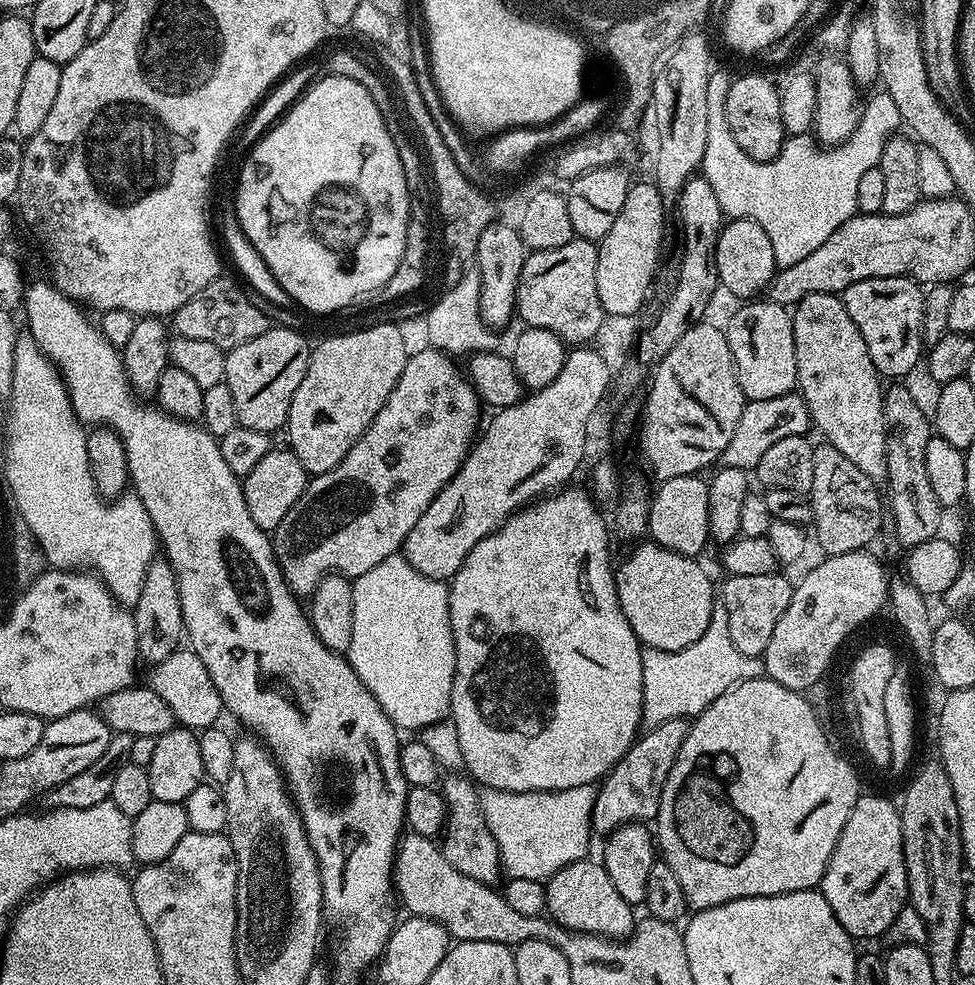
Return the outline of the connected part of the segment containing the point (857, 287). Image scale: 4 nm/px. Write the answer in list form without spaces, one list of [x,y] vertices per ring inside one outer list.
[[[891,276],[890,278],[866,278],[862,282],[854,282],[842,293],[842,299],[846,306],[846,314],[850,314],[850,318],[854,322],[854,326],[858,326],[858,334],[862,334],[862,342],[866,342],[866,350],[870,350],[870,358],[874,362],[877,372],[881,377],[896,376],[892,378],[904,378],[907,372],[912,372],[916,368],[916,363],[922,360],[922,341],[920,338],[920,327],[922,326],[922,306],[924,305],[925,289],[916,281],[911,280],[909,276]]]

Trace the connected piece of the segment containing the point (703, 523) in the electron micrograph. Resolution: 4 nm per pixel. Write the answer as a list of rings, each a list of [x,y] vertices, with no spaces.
[[[699,475],[679,476],[669,480],[661,480],[655,485],[648,501],[648,530],[651,543],[660,544],[666,550],[674,550],[683,556],[699,557],[700,551],[710,544],[708,534],[708,480]]]

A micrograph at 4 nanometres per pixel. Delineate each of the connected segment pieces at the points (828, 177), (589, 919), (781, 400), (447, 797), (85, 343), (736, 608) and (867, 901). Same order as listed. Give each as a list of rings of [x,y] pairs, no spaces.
[[[716,70],[709,75],[706,86],[706,154],[700,163],[702,174],[706,182],[710,182],[710,190],[714,190],[714,198],[718,200],[721,213],[733,220],[758,222],[758,226],[766,230],[770,246],[774,246],[777,265],[780,268],[794,266],[794,262],[802,262],[802,258],[809,256],[813,250],[818,250],[818,246],[822,246],[822,242],[826,242],[826,238],[830,238],[830,234],[834,234],[834,230],[838,230],[842,222],[857,215],[858,181],[862,179],[862,174],[866,174],[866,170],[879,165],[888,137],[899,129],[896,127],[901,127],[900,111],[888,92],[877,90],[865,104],[863,101],[856,128],[850,138],[840,144],[823,148],[813,143],[807,135],[788,136],[773,160],[755,161],[739,148],[724,117],[729,85],[730,76],[724,72]]]
[[[592,859],[570,862],[570,866],[562,866],[562,870],[549,878],[546,882],[547,915],[570,932],[602,936],[605,940],[622,940],[632,933],[634,927],[633,905],[628,904],[622,894],[618,894],[603,863],[599,859]]]
[[[795,391],[769,400],[748,400],[742,410],[742,418],[738,418],[738,426],[734,426],[734,434],[722,453],[723,463],[729,468],[755,469],[762,454],[766,454],[774,442],[782,442],[782,438],[791,436],[808,436],[809,432],[808,407],[804,397]]]
[[[465,775],[448,776],[442,787],[444,798],[444,830],[442,847],[446,862],[458,870],[458,874],[466,874],[466,878],[474,878],[474,882],[495,885],[496,879],[502,876],[500,867],[500,851],[498,842],[494,842],[494,834],[490,834],[490,826],[486,826],[484,812],[480,809],[480,795],[471,779]]]
[[[51,283],[27,285],[24,293],[22,312],[28,315],[27,335],[31,336],[32,341],[40,347],[40,351],[51,360],[60,370],[60,375],[64,377],[64,384],[68,388],[68,396],[72,399],[72,408],[76,411],[76,416],[80,423],[85,426],[107,426],[119,434],[120,440],[126,450],[128,459],[128,475],[131,487],[134,489],[140,501],[146,506],[150,514],[152,524],[156,528],[156,535],[159,543],[164,546],[163,555],[169,564],[172,565],[176,575],[176,585],[180,595],[180,605],[182,606],[182,618],[184,619],[184,630],[187,643],[192,651],[196,652],[198,658],[209,671],[210,678],[221,696],[223,707],[240,720],[245,720],[248,724],[253,724],[260,733],[261,741],[270,745],[279,767],[286,773],[286,784],[290,789],[290,795],[295,803],[297,812],[300,813],[300,821],[304,823],[304,829],[308,835],[310,846],[314,850],[316,860],[320,864],[320,881],[322,882],[322,912],[328,916],[341,928],[340,932],[340,953],[336,960],[340,964],[368,964],[379,961],[380,955],[384,952],[386,942],[390,938],[394,927],[392,920],[392,900],[394,904],[394,885],[392,882],[392,861],[396,858],[396,845],[399,844],[402,833],[406,828],[404,818],[404,807],[408,797],[409,785],[400,769],[400,746],[401,737],[398,738],[398,729],[393,724],[392,719],[385,714],[382,706],[366,690],[364,683],[358,678],[358,674],[348,663],[341,653],[332,652],[318,638],[314,630],[309,613],[300,609],[301,601],[295,592],[289,588],[284,581],[284,574],[280,570],[280,564],[276,560],[276,555],[272,553],[272,541],[269,533],[260,528],[250,518],[250,510],[246,510],[246,498],[244,497],[244,486],[241,477],[226,466],[226,458],[222,458],[222,450],[217,437],[211,436],[199,423],[174,416],[170,412],[164,411],[159,406],[153,406],[148,402],[141,402],[137,393],[132,391],[128,384],[128,375],[124,373],[123,359],[118,355],[118,350],[106,342],[106,338],[101,334],[99,327],[92,324],[84,317],[85,309],[76,301],[64,296]]]
[[[775,571],[770,574],[728,576],[725,579],[722,602],[726,606],[726,622],[730,639],[738,650],[742,650],[742,654],[763,657],[766,642],[770,642],[774,626],[778,626],[778,618],[782,618],[782,614],[786,614],[786,606],[790,606],[794,584],[780,575],[779,571]]]
[[[861,794],[846,826],[842,826],[842,834],[830,854],[830,862],[818,885],[818,890],[824,895],[826,902],[830,902],[830,910],[834,910],[834,918],[838,918],[838,922],[842,922],[844,929],[854,938],[883,937],[894,918],[898,918],[898,914],[909,903],[902,838],[899,807],[895,803],[892,805],[884,796]]]

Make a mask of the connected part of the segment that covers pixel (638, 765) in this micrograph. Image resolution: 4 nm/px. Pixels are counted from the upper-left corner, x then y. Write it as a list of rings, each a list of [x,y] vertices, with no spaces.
[[[687,719],[662,722],[648,728],[645,736],[643,733],[633,743],[628,753],[599,781],[592,811],[593,833],[607,834],[624,824],[655,821],[664,783],[674,766],[678,750],[682,750],[682,742],[686,742],[689,727]]]

